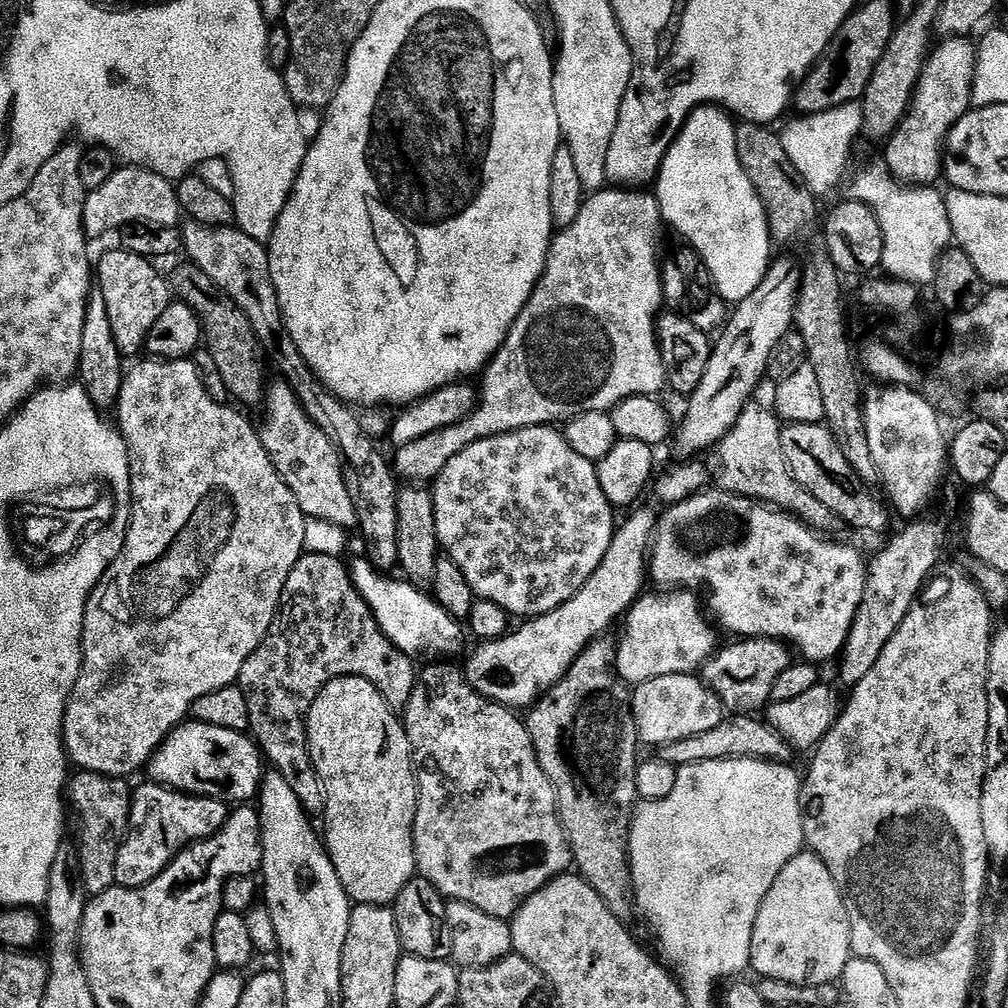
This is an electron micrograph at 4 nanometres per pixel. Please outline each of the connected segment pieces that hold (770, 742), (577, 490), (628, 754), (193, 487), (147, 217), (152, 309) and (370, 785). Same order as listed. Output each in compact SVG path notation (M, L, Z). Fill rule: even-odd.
M752 714L729 715L714 730L706 730L706 734L694 734L694 738L682 738L678 742L670 742L659 749L659 759L675 764L677 769L687 764L698 762L714 762L715 760L775 760L791 761L793 749L767 723L760 721Z
M552 426L520 428L517 432L503 432L501 436L475 440L470 446L466 446L466 450L462 450L457 456L450 458L450 462L446 462L430 493L434 506L434 522L437 524L437 542L443 555L452 560L458 566L458 570L462 570L462 574L466 574L466 582L470 582L473 597L498 602L498 606L502 606L502 610L506 610L512 618L545 616L558 610L558 606L570 602L570 598L574 598L574 594L578 594L584 588L590 574L598 570L602 558L606 558L606 550L610 550L612 535L618 527L617 513L606 494L602 494L602 486L598 486L596 464L582 458L582 454L577 454L574 446L570 446L570 442L564 437L563 431Z
M593 642L589 644L586 651L570 666L570 670L565 674L564 679L548 689L536 701L534 707L527 713L526 723L530 738L534 742L534 750L536 751L538 762L542 766L546 778L550 778L550 782L556 785L556 808L560 811L560 821L572 851L572 862L575 871L583 876L584 881L608 903L608 909L613 914L624 918L627 917L628 908L630 912L630 897L632 896L632 872L628 869L628 831L632 828L632 814L638 803L636 795L636 765L638 763L636 744L638 745L638 737L636 735L636 723L632 721L629 689L623 683L618 682L618 678L614 673L613 645L604 643Z
M145 359L145 364L136 364L127 369L124 381L122 382L122 390L120 391L120 402L118 405L118 413L120 412L120 424L118 423L118 431L124 438L124 444L128 448L128 465L130 466L130 478L132 479L132 517L128 523L128 533L124 539L122 550L118 554L118 558L114 558L114 562L104 571L102 577L96 584L96 588L88 595L88 601L84 607L84 642L82 645L82 659L80 662L80 677L76 679L74 690L68 699L66 706L66 714L64 715L64 751L68 753L68 759L77 769L85 772L97 772L103 776L119 776L121 778L132 778L136 771L143 769L152 756L156 753L164 737L176 729L177 726L185 723L186 717L192 711L192 704L202 698L202 694L210 694L214 690L222 690L223 688L233 687L239 681L240 671L246 662L246 658L250 658L250 654L254 654L254 650L258 650L258 646L264 639L267 638L268 632L272 629L272 623L276 621L276 611L280 608L280 599L282 598L282 590L286 586L286 582L290 578L290 570L294 570L294 566L300 560L300 557L305 555L303 538L306 533L306 517L303 510L298 506L298 502L294 498L294 494L290 490L290 486L286 486L286 482L282 482L282 478L278 474L278 470L274 466L274 462L270 462L270 454L266 454L266 450L260 441L259 431L243 416L240 412L235 412L232 408L227 408L224 404L219 404L218 401L212 400L210 393L204 389L204 384L200 381L200 372L192 365L191 359L187 360L165 360L163 362L155 359Z
M124 166L117 169L105 186L88 192L84 201L83 224L89 236L102 236L115 233L128 224L152 224L175 227L181 219L179 193L175 185L161 175L144 168Z
M123 250L106 253L101 258L100 264L98 260L98 291L106 302L106 314L110 314L110 326L114 330L114 342L118 342L121 353L128 358L131 358L139 348L141 351L147 345L148 335L154 326L154 322L158 322L158 318L162 318L162 314L174 300L174 293L169 281L165 277L163 280L160 277L159 270L152 264L155 263L151 259Z
M340 676L336 680L331 680L318 694L314 706L310 706L306 717L306 739L308 741L308 753L314 762L320 783L324 786L322 839L325 848L328 849L329 858L334 862L334 870L346 890L348 899L352 901L353 905L395 905L396 899L402 894L402 890L417 875L414 838L412 837L412 827L416 821L416 771L412 769L412 744L408 740L408 732L404 729L401 717L387 704L378 689L366 678Z

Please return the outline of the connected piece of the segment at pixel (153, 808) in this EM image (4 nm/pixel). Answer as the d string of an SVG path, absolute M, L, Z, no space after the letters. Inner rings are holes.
M145 782L141 788L137 787L132 793L132 822L128 830L128 836L118 850L118 862L114 862L116 884L122 888L146 886L151 880L158 878L158 874L162 874L162 870L169 868L174 857L179 852L183 852L189 844L209 840L212 836L221 832L224 823L228 821L229 815L229 805L225 804L223 800L211 800L205 796L189 796L177 792L174 788L166 788L163 784Z

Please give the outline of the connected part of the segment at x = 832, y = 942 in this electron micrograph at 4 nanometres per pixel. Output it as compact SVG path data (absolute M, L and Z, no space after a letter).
M805 850L790 862L786 862L782 874L778 874L778 878L774 878L774 886L770 886L770 894L766 894L766 898L762 898L762 906L758 910L758 918L754 922L754 934L752 935L751 971L753 973L756 971L757 977L766 980L781 980L782 982L797 984L798 986L836 984L843 977L846 966L849 960L853 959L853 956L852 943L850 942L850 918L846 914L846 906L842 902L842 894L838 890L834 878L830 878L830 870L826 870L826 866L817 856L813 856L811 851Z

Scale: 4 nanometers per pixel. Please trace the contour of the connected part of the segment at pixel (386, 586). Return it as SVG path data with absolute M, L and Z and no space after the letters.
M364 558L352 562L350 571L360 596L370 606L379 628L403 653L414 660L424 658L426 662L440 662L452 658L461 650L465 636L461 623L453 619L431 595L406 580L398 582L390 579L390 576L376 571L373 564Z

